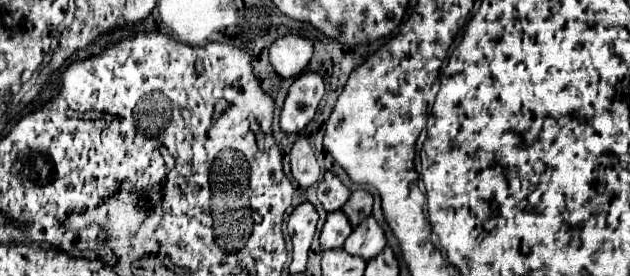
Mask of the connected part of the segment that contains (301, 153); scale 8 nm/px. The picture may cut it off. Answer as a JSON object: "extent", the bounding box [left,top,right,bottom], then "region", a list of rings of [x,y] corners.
{"extent":[289,133,321,189],"region":[[[301,133],[295,139],[291,153],[289,153],[289,159],[291,159],[291,175],[299,183],[299,187],[307,189],[319,179],[321,171],[319,171],[319,165],[315,161],[313,149],[311,149],[305,133]]]}

